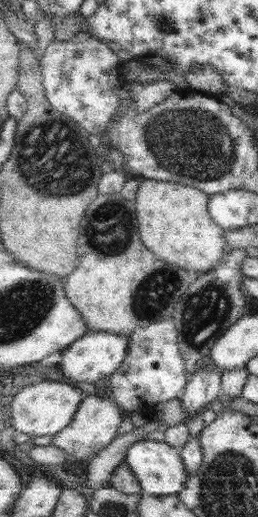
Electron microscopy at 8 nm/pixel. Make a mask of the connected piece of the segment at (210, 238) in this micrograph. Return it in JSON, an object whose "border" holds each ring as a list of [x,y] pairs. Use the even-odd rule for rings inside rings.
{"border":[[[139,179],[138,188],[133,198],[134,207],[137,208],[137,229],[140,231],[141,242],[148,250],[154,250],[154,256],[170,262],[184,270],[206,273],[219,264],[223,257],[222,248],[226,244],[223,231],[208,215],[209,195],[201,190],[184,186],[176,182],[155,181],[152,179]]]}

